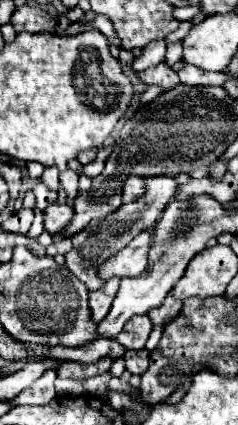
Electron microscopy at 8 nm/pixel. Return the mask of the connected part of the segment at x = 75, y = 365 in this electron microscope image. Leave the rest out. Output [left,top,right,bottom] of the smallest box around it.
[57,358,113,380]

